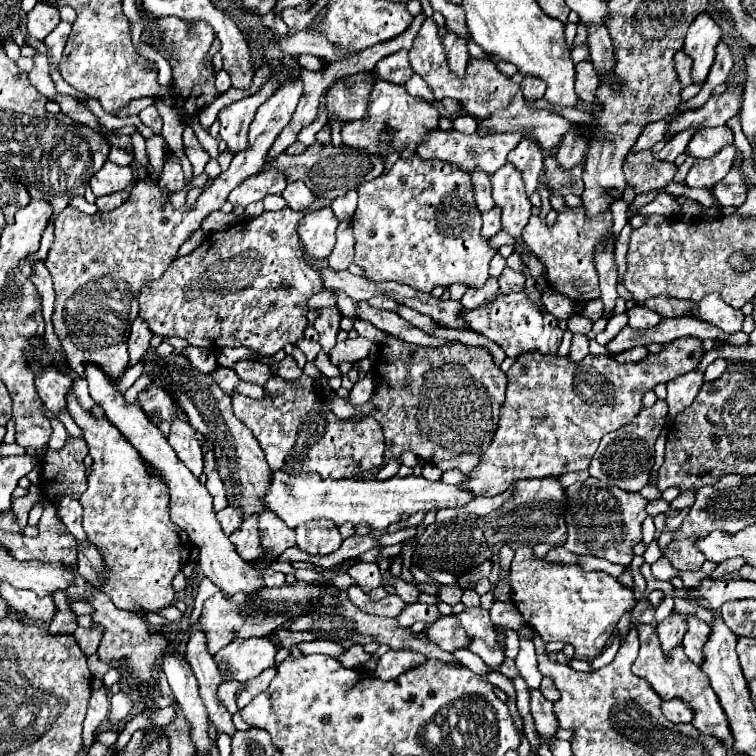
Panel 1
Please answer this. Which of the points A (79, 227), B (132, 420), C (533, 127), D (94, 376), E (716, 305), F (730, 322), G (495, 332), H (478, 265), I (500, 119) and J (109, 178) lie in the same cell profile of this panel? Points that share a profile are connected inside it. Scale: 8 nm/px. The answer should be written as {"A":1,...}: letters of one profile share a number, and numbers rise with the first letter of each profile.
{"A":1,"B":2,"C":3,"D":2,"E":4,"F":4,"G":5,"H":6,"I":3,"J":7}

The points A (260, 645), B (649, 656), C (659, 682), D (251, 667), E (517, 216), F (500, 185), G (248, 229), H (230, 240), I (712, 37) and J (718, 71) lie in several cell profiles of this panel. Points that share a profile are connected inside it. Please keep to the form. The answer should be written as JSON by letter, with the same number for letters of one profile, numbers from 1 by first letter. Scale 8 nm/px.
{"A":1,"B":2,"C":2,"D":1,"E":3,"F":3,"G":4,"H":4,"I":5,"J":6}

